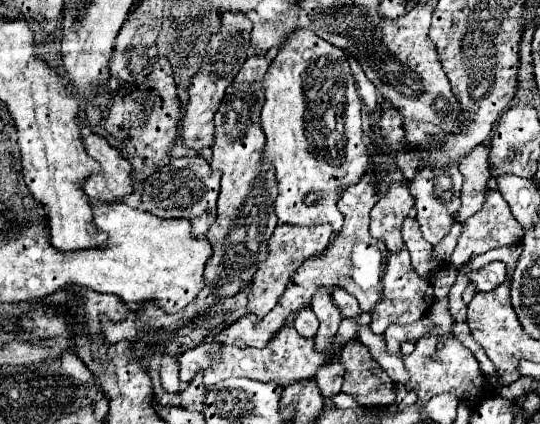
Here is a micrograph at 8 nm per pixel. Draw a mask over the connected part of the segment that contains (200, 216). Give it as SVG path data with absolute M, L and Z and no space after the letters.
M179 157L169 165L157 169L143 183L141 209L163 219L187 219L193 229L193 237L205 239L209 225L215 221L215 203L219 195L221 173L213 171L203 157Z

